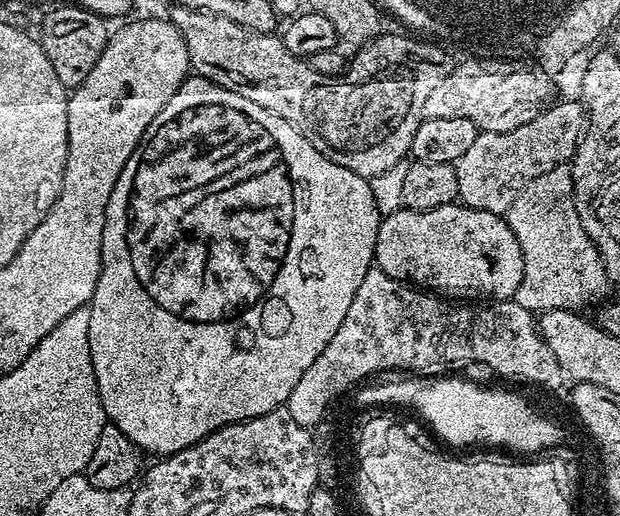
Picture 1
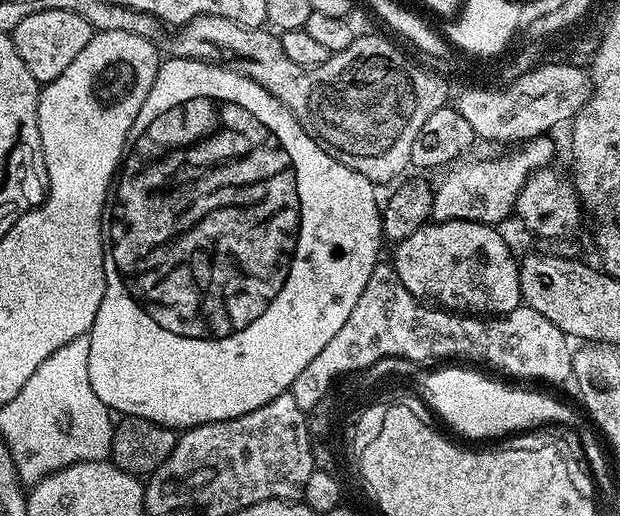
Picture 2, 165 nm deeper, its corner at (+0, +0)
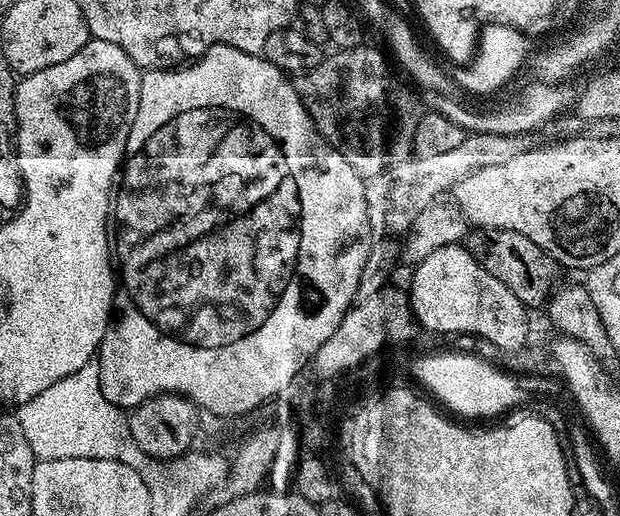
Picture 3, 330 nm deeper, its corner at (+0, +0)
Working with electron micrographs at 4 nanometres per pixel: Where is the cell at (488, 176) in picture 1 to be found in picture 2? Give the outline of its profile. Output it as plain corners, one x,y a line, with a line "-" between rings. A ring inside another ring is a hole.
548,134
538,136
533,140
525,141
515,150
505,151
508,152
505,156
496,156
493,160
472,160
469,164
461,163
459,166
456,166
461,166
461,168
453,167
451,169
453,172
440,185
435,185
432,197
432,220
436,222
442,220
469,220
470,222
478,222
479,224
500,226
500,223
508,215
511,217
515,213
516,199
520,191
526,186
528,179
534,173
539,172
540,169
549,167
553,163
551,160
552,155
556,152
556,148
552,145
552,138

